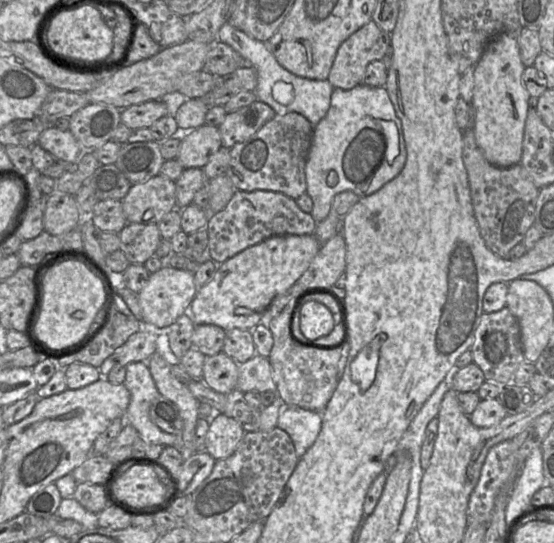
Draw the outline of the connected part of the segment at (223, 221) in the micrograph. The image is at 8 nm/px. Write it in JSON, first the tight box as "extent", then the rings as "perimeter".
{"extent":[208,191,316,264],"perimeter":[[[237,191],[226,207],[209,216],[208,233],[210,259],[221,264],[237,253],[272,236],[314,234],[316,221],[302,211],[295,200],[272,191]]]}

